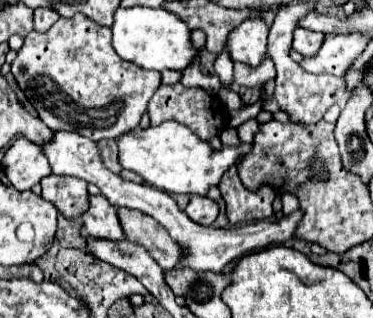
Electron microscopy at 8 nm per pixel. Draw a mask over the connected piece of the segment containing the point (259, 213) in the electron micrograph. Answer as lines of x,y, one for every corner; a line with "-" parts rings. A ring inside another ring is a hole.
235,166
223,174
219,190
227,204
227,218
231,224
265,220
265,218
273,216
271,204
275,200
275,192
269,186
259,188
259,192
249,192
241,184

